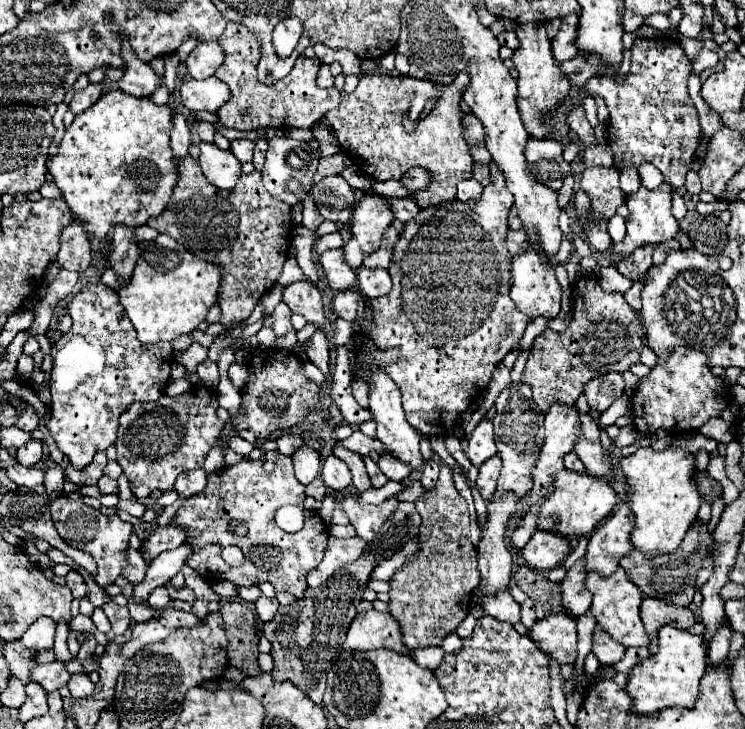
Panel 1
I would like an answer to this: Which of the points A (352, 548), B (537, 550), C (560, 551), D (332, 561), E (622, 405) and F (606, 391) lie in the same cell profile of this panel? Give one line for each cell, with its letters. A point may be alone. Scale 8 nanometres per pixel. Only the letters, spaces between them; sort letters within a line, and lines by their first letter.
A D
B C
E
F

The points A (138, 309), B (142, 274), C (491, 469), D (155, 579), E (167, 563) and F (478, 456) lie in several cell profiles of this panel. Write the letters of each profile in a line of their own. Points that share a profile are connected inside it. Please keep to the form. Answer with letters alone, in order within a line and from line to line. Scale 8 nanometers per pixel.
A B
C
D E
F

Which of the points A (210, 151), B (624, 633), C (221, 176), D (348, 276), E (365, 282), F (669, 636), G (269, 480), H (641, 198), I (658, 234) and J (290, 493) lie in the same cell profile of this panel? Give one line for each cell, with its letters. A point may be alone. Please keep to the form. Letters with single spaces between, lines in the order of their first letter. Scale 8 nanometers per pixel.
A C
B
D
E
F
G J
H I

